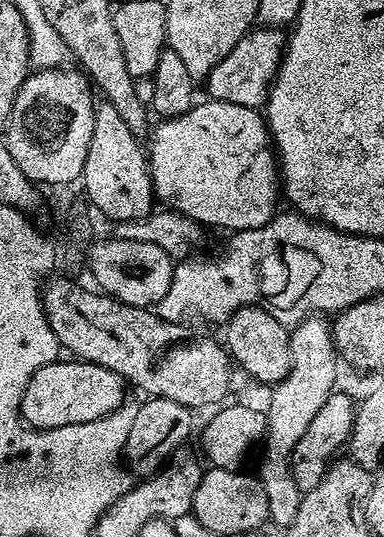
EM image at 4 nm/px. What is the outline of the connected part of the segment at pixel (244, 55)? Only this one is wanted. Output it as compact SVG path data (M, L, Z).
M253 27L235 43L233 50L209 72L203 85L209 88L208 96L214 101L235 103L239 107L260 110L269 97L269 86L277 76L287 48L287 37L277 27Z

